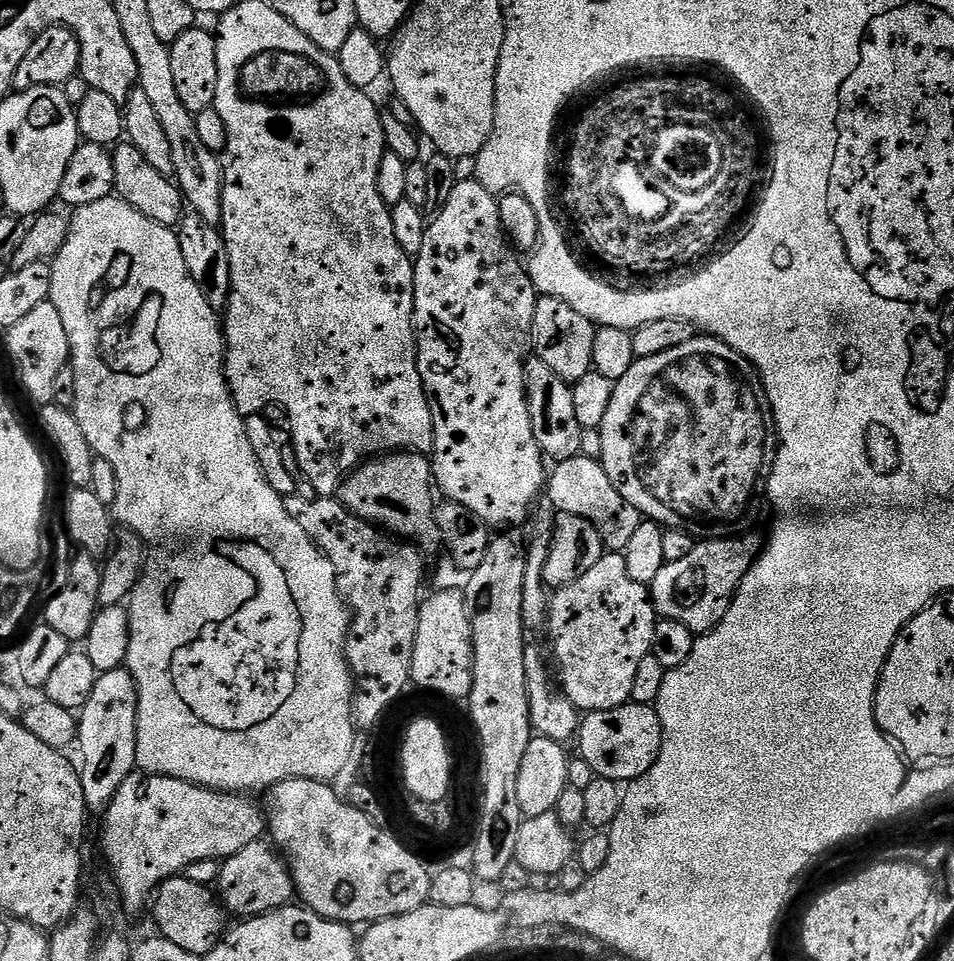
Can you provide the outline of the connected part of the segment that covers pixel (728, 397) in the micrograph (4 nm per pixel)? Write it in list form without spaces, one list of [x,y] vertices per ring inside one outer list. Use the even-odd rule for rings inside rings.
[[[698,334],[690,342],[682,342],[682,346],[674,346],[674,350],[666,350],[662,354],[654,354],[650,358],[638,358],[622,374],[620,380],[615,381],[616,389],[610,398],[610,410],[606,410],[606,418],[600,423],[600,437],[602,438],[602,454],[599,461],[603,464],[610,482],[640,511],[641,517],[654,521],[665,529],[683,528],[685,532],[699,534],[708,538],[713,534],[736,534],[748,524],[748,519],[756,512],[756,503],[762,500],[762,493],[768,486],[768,475],[772,473],[772,463],[776,460],[778,437],[776,434],[776,420],[772,416],[772,407],[764,384],[746,357],[738,354],[725,340],[712,334]]]

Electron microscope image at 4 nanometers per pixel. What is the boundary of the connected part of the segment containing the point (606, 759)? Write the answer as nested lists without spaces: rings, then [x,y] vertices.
[[[629,702],[610,710],[587,713],[580,721],[579,740],[578,756],[590,764],[595,775],[631,782],[654,766],[662,746],[662,722],[653,705]]]

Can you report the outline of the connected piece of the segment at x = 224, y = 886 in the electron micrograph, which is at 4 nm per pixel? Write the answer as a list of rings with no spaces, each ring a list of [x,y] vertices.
[[[263,839],[238,850],[238,854],[229,856],[220,865],[218,900],[236,918],[261,916],[263,912],[291,905],[292,896],[294,900],[292,874],[288,871],[287,863],[282,859],[281,853]]]

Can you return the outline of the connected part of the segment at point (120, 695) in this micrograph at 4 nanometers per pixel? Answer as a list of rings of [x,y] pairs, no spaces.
[[[127,667],[101,672],[94,682],[90,702],[78,713],[78,771],[84,803],[89,813],[103,813],[118,786],[136,768],[136,731],[138,730],[138,690]]]

